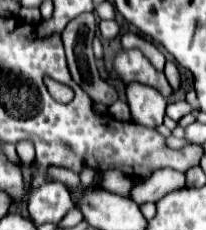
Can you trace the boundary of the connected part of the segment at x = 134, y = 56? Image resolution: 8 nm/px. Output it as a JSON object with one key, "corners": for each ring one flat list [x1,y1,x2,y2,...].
{"corners":[[121,50,119,54,115,54,113,66,119,72,123,82,137,80,143,84,151,84,163,96,171,94,171,86,169,86,167,78,161,72,157,72,139,50]]}

